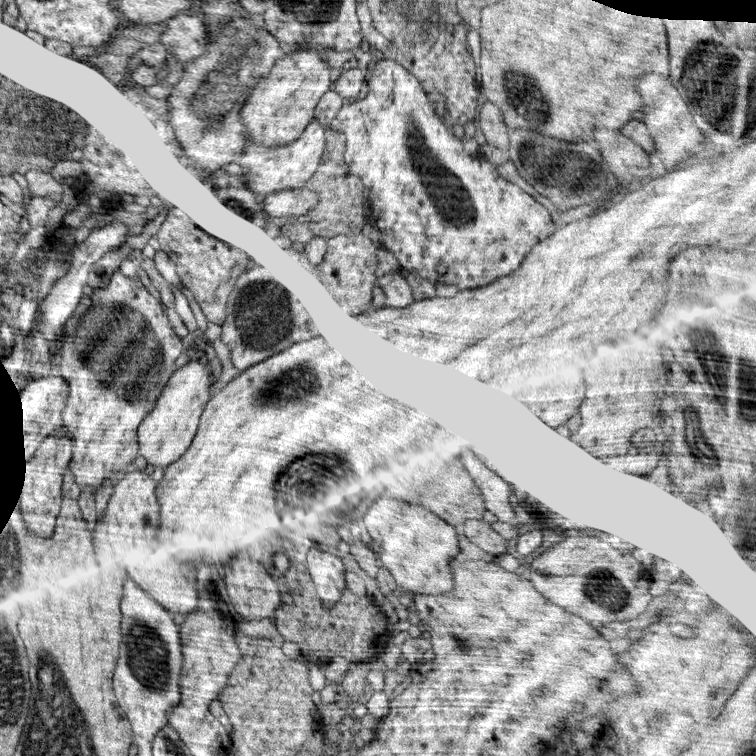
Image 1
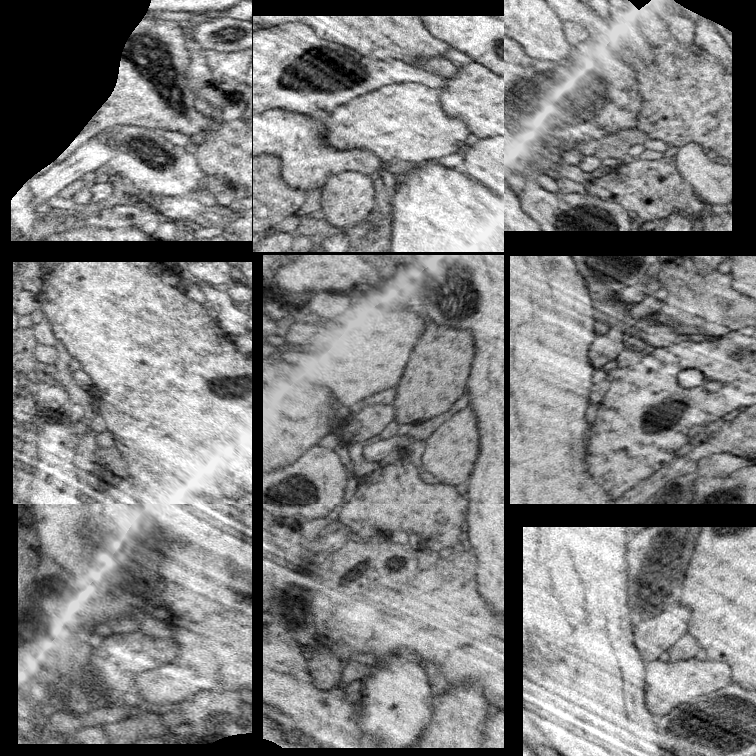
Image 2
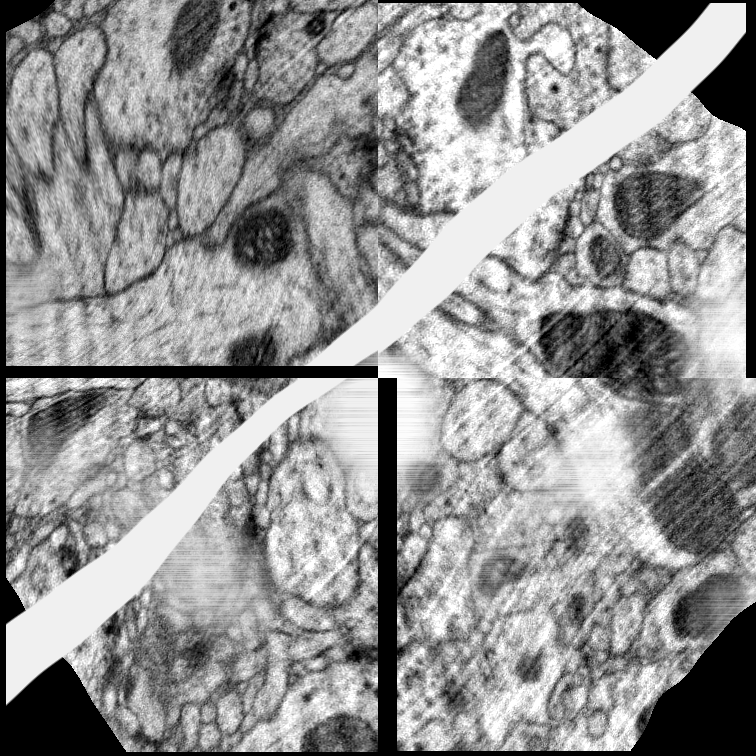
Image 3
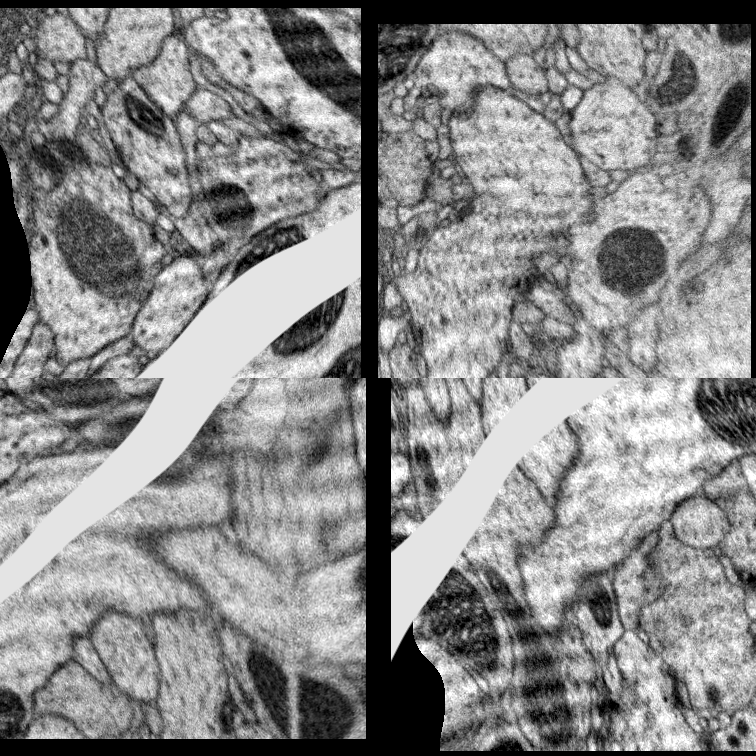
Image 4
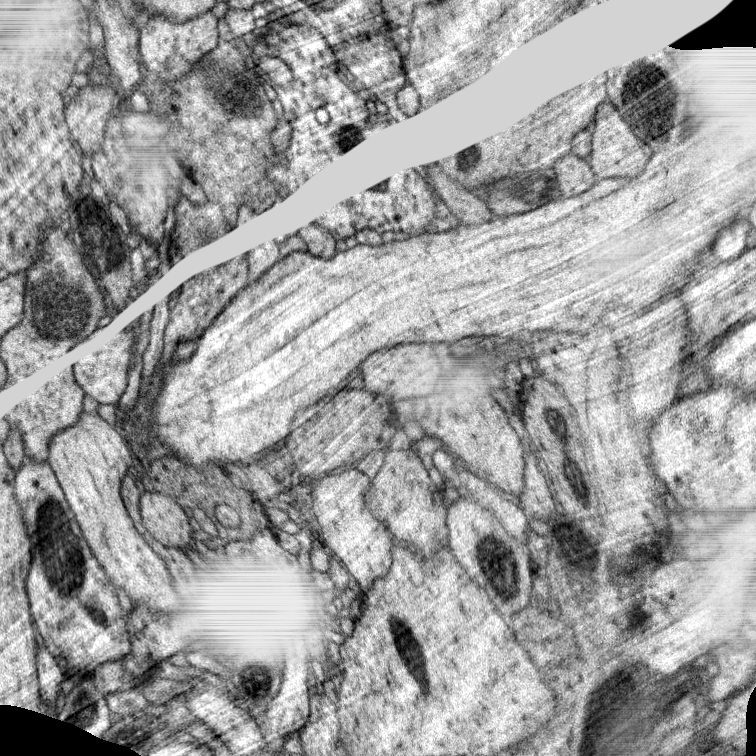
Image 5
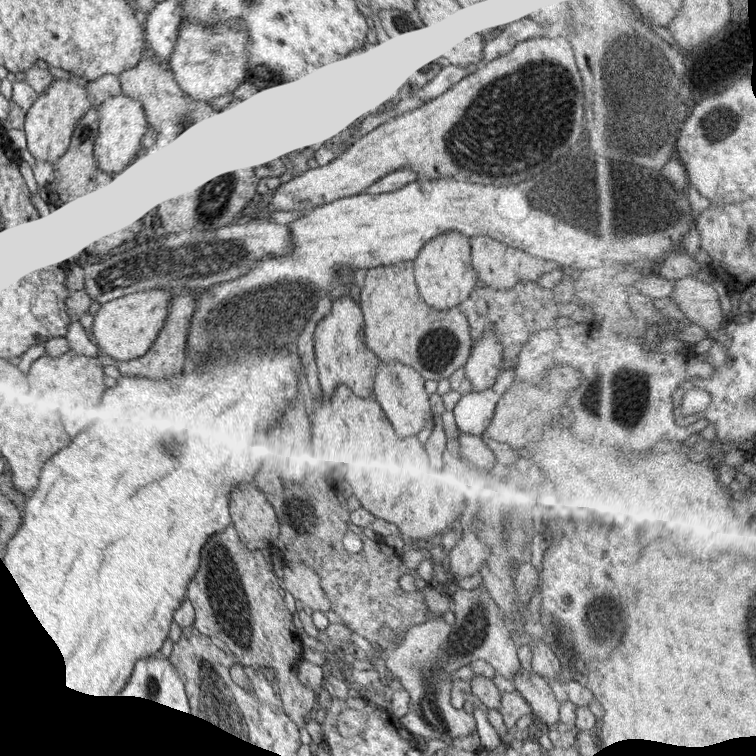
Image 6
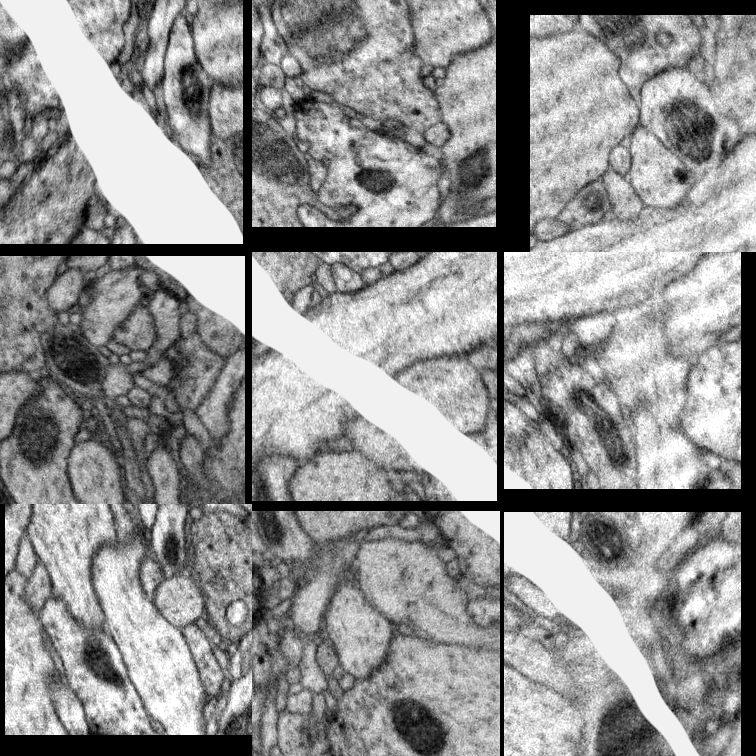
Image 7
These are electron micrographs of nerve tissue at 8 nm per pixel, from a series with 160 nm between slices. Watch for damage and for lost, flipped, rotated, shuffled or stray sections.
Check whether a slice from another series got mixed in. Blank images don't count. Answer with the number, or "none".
none

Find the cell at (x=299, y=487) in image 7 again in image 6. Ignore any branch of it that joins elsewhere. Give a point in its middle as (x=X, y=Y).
(x=397, y=320)

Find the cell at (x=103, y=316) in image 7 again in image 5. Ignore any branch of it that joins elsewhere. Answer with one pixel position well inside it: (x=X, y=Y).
(x=142, y=131)

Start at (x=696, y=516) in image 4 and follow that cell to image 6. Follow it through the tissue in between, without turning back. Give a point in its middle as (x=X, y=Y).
(x=255, y=523)

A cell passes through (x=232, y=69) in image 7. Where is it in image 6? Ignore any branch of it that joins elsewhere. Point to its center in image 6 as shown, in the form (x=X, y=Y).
(x=50, y=122)

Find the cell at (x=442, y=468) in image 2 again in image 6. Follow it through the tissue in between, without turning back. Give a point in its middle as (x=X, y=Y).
(x=443, y=271)

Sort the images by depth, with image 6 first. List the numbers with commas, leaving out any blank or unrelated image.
6, 3, 4, 1, 2, 5, 7

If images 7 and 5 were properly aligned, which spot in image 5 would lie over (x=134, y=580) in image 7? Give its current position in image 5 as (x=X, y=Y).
(x=102, y=479)

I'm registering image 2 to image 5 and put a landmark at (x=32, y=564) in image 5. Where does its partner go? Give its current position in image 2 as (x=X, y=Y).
(x=326, y=36)

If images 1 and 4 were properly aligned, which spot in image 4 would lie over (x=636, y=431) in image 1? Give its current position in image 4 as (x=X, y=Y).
(x=624, y=46)

